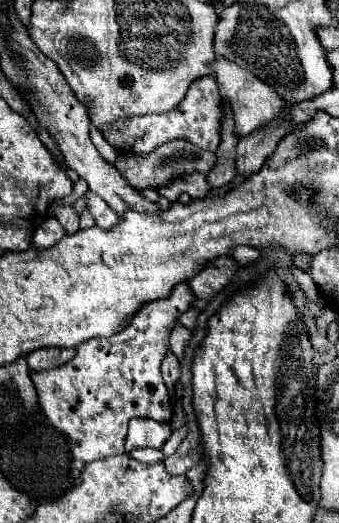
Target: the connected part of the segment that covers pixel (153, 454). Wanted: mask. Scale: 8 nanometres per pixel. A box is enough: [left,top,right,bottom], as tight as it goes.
[129,448,163,464]

